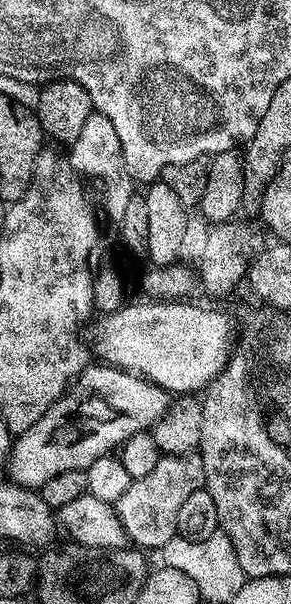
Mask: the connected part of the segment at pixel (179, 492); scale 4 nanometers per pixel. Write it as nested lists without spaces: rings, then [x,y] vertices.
[[[197,451],[185,452],[182,456],[162,456],[152,474],[131,480],[128,490],[124,490],[113,505],[126,531],[127,541],[142,550],[161,550],[173,536],[178,535],[183,502],[205,483],[204,462]]]

